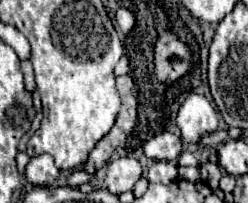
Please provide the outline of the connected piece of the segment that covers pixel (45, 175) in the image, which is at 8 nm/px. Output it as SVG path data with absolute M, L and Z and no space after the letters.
M36 155L26 165L24 175L26 175L28 183L40 185L40 187L48 187L48 185L52 185L58 179L60 169L56 169L54 159L50 155Z

